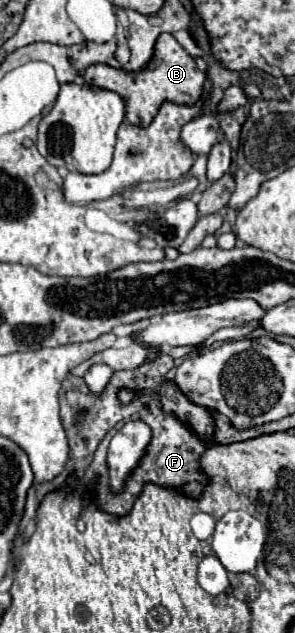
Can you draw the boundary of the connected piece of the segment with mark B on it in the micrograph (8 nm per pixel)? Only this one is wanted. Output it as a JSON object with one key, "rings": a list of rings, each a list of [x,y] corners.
{"rings":[[[163,33],[157,39],[153,61],[145,69],[137,73],[127,73],[107,65],[91,65],[83,73],[83,79],[93,87],[101,87],[121,95],[121,99],[125,101],[127,121],[139,127],[149,127],[165,101],[177,105],[195,105],[203,99],[205,91],[205,73],[197,67],[197,61],[169,33]]]}

